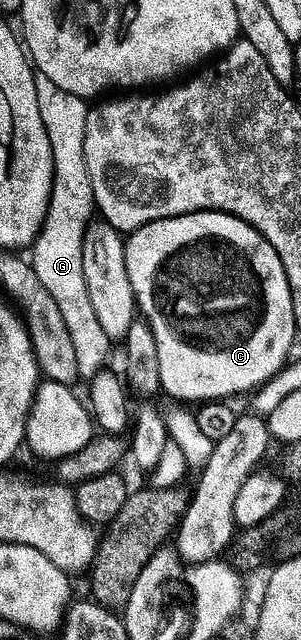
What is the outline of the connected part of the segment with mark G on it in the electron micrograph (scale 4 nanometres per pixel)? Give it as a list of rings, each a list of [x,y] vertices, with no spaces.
[[[36,72],[37,107],[41,107],[41,123],[45,123],[45,131],[49,135],[49,147],[53,147],[53,191],[47,218],[35,239],[33,254],[29,261],[34,265],[41,283],[57,303],[61,316],[65,319],[69,335],[77,356],[79,376],[90,381],[104,370],[113,342],[106,337],[97,314],[93,311],[92,300],[89,299],[89,288],[85,279],[85,239],[88,226],[92,224],[97,213],[93,187],[89,179],[89,167],[85,163],[85,127],[89,123],[91,109],[82,97],[69,95],[61,91],[53,79],[45,79],[45,75]]]

